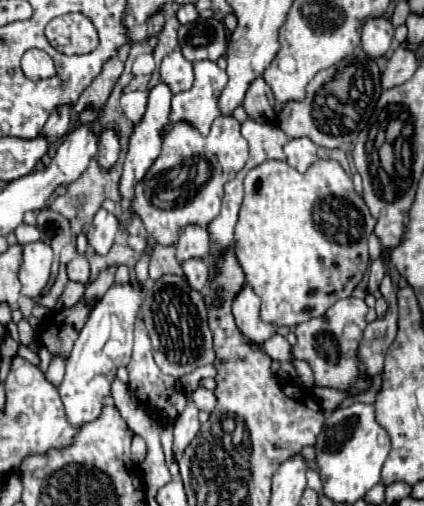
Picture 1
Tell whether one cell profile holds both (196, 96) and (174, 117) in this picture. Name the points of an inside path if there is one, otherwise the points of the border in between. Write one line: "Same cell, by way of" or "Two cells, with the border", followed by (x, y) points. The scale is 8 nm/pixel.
Same cell, by way of (177, 104), (175, 116)

